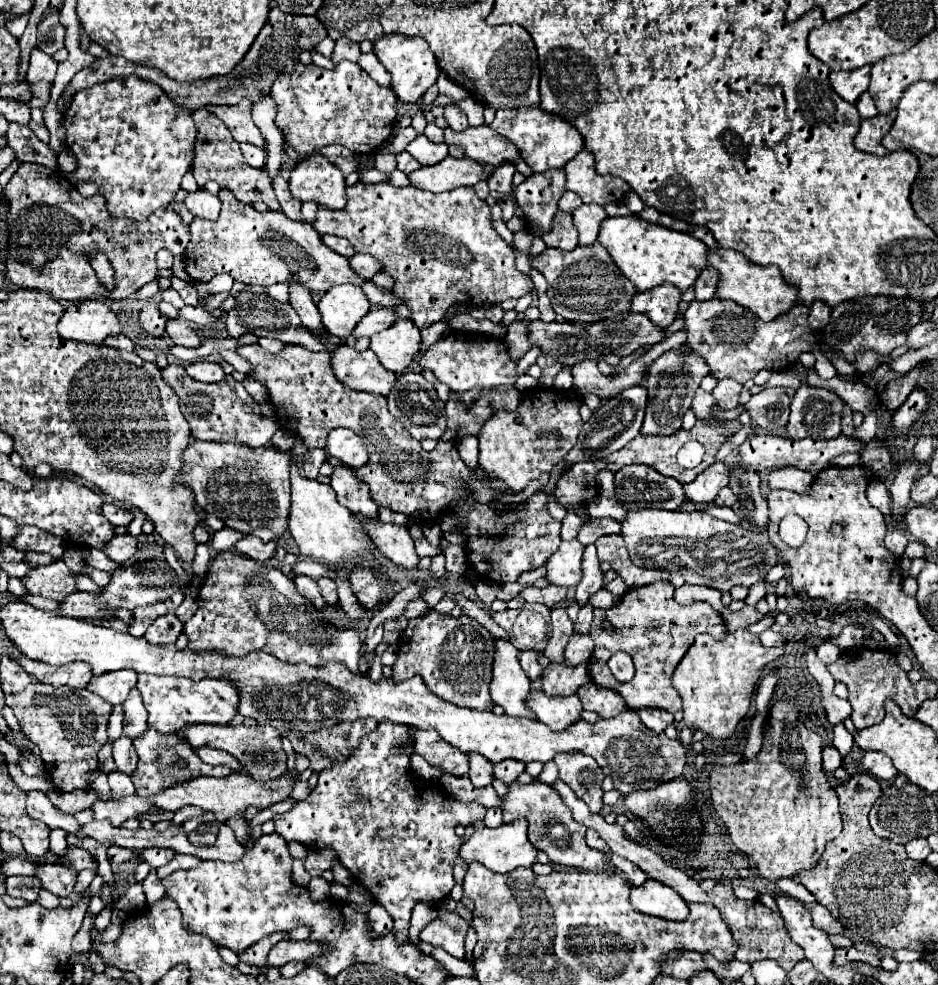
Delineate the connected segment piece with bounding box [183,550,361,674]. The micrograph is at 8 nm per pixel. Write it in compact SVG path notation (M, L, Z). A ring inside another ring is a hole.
M219 552L211 562L205 582L197 590L197 612L191 620L185 622L185 636L189 638L187 648L193 652L221 652L225 656L247 656L251 652L269 652L279 660L289 664L309 664L309 666L325 666L327 662L341 662L351 672L359 674L359 656L361 656L361 640L355 628L335 628L321 618L321 610L317 610L311 600L301 596L293 584L293 580L273 566L265 566L255 562L239 552Z

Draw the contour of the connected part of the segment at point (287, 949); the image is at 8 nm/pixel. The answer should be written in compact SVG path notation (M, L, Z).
M281 940L271 948L267 968L279 968L281 964L287 964L291 960L305 962L309 960L309 956L317 956L317 944L309 944L309 940L303 940L303 942Z

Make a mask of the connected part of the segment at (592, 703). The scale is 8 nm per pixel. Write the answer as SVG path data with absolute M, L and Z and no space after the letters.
M593 682L583 684L577 690L577 696L583 702L585 710L597 712L601 718L611 718L611 716L617 716L623 710L627 710L627 704L621 700L621 696L617 696L617 692L605 690Z

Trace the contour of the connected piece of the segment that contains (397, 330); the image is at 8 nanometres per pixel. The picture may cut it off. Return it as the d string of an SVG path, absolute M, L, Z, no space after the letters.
M399 318L389 328L371 336L369 348L377 354L379 362L399 374L403 372L419 350L421 332L409 318Z

